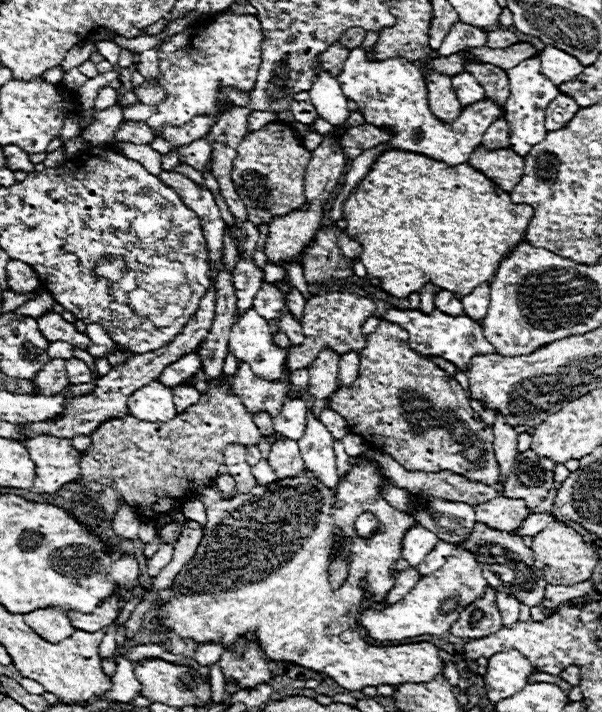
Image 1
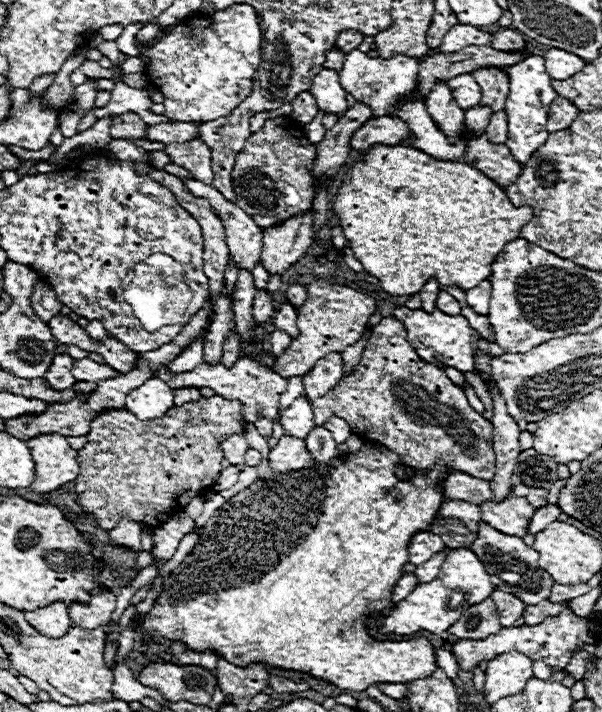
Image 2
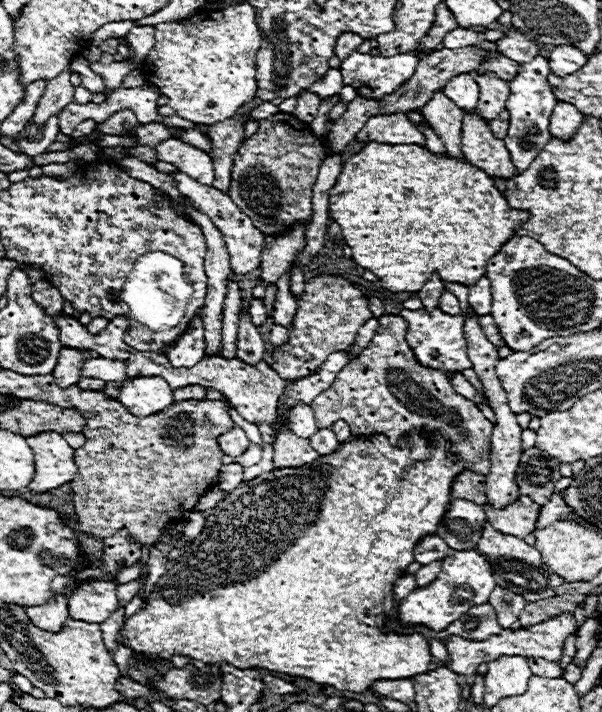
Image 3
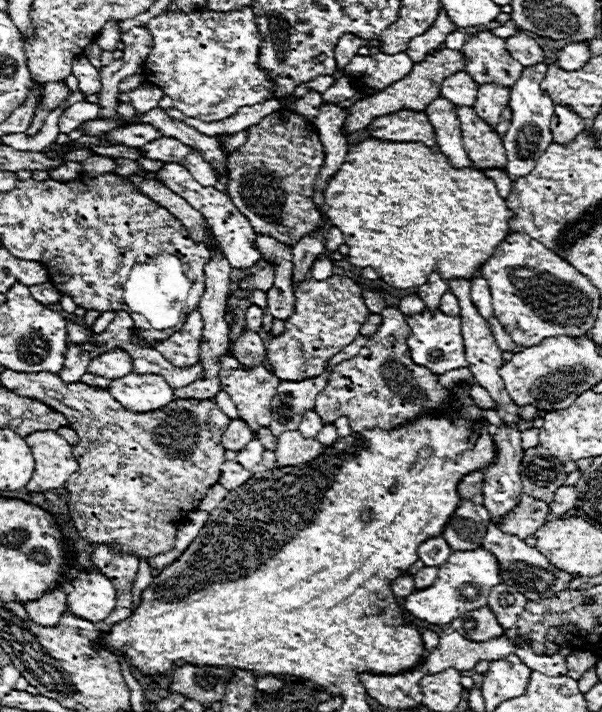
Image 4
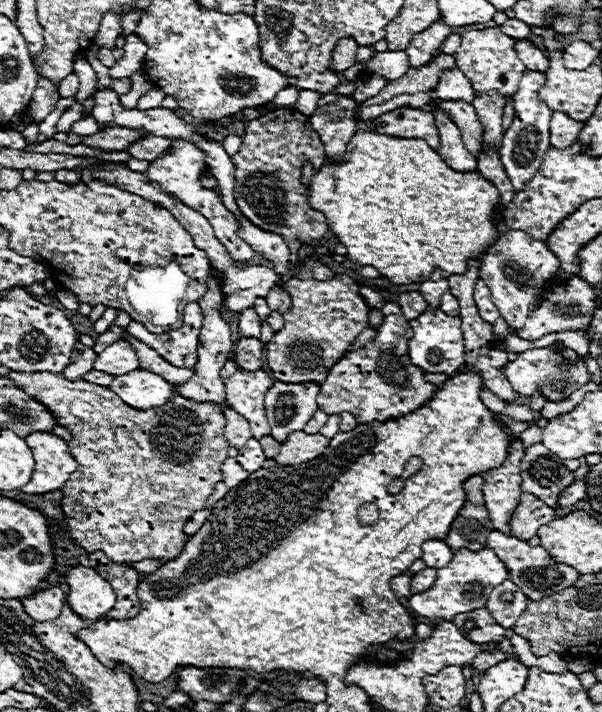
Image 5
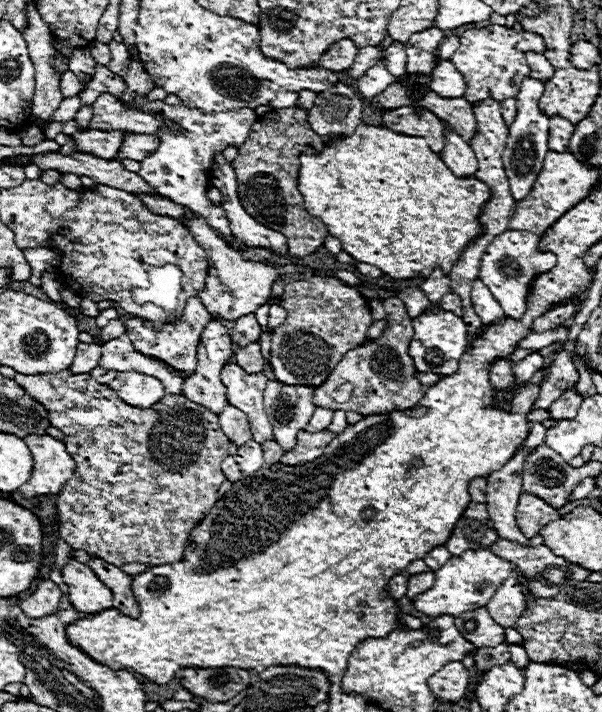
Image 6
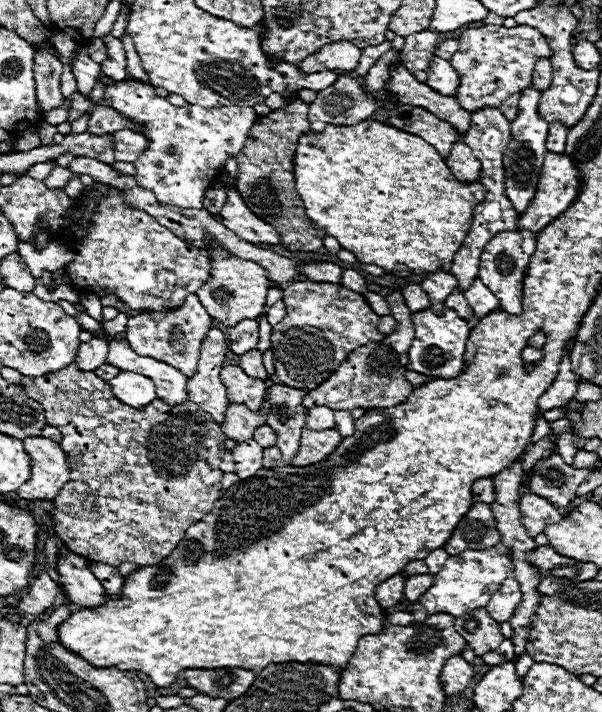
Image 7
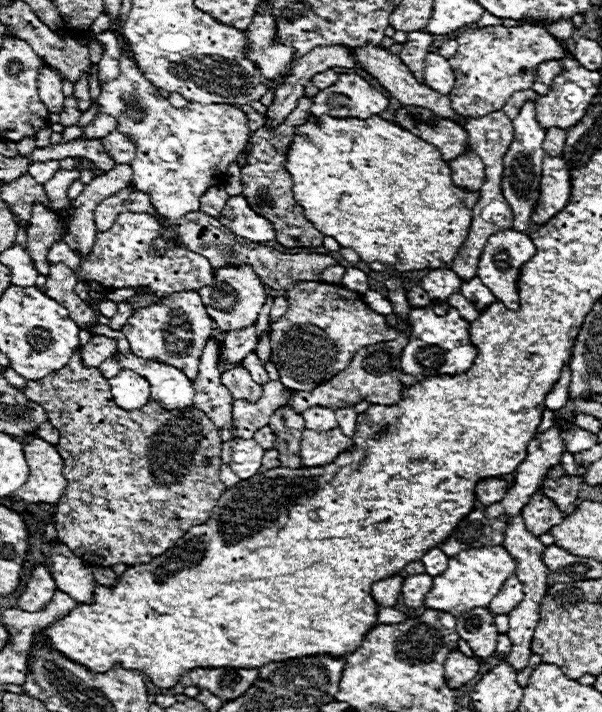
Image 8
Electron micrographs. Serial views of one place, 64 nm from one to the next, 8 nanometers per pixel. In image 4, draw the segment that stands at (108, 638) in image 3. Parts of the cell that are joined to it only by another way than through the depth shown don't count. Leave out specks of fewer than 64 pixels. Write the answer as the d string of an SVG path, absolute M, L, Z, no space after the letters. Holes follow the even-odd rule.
M98 546L92 552L90 560L106 578L110 578L110 582L114 584L114 588L118 592L116 610L106 620L102 620L102 624L98 624L98 630L106 632L106 630L110 630L112 624L126 620L130 614L134 614L132 586L134 586L134 580L136 580L140 560L136 556L112 554L108 546Z

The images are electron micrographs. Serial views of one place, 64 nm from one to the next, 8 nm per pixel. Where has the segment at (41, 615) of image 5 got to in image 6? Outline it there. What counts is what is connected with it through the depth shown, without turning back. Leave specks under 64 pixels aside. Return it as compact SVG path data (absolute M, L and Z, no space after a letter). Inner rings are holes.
M44 578L32 588L32 592L26 598L20 600L20 608L30 618L42 618L56 612L60 598L62 598L60 588L52 580Z

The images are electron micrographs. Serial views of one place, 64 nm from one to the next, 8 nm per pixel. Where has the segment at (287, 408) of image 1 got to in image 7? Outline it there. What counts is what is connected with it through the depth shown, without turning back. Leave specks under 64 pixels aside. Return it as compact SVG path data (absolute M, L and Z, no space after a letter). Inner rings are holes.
M316 406L306 412L306 428L310 430L330 430L334 428L334 410L326 406Z

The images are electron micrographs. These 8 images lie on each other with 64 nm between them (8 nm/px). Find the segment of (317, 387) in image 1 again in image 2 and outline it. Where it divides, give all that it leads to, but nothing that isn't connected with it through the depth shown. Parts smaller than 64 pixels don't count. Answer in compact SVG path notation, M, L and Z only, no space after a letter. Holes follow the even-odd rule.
M332 352L330 356L324 356L320 360L320 364L316 364L316 368L312 368L304 378L302 378L302 384L304 384L304 398L306 400L314 400L318 396L324 396L328 390L332 390L338 380L342 378L344 374L344 362L342 362L342 354L338 352Z

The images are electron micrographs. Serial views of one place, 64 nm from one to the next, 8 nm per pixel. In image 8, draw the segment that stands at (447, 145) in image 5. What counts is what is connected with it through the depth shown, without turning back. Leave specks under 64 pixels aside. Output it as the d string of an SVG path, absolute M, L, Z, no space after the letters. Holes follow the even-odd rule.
M468 152L466 156L458 156L458 160L452 160L450 170L454 176L454 184L458 184L458 188L466 192L478 192L486 180L484 164L474 152Z

